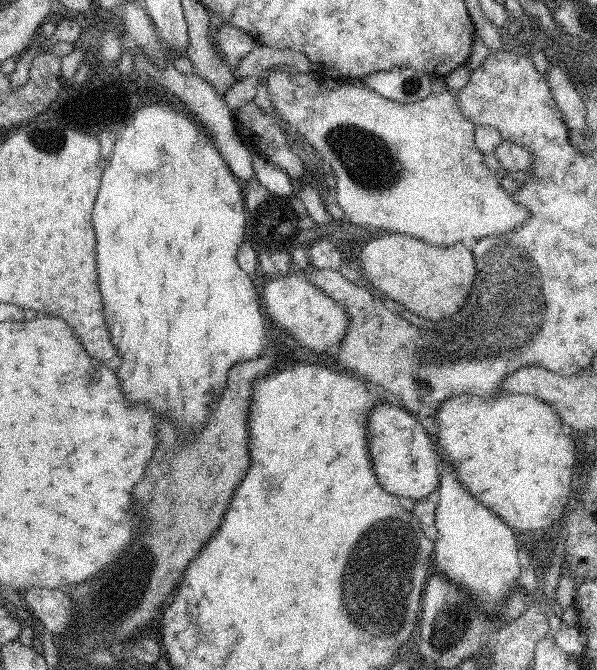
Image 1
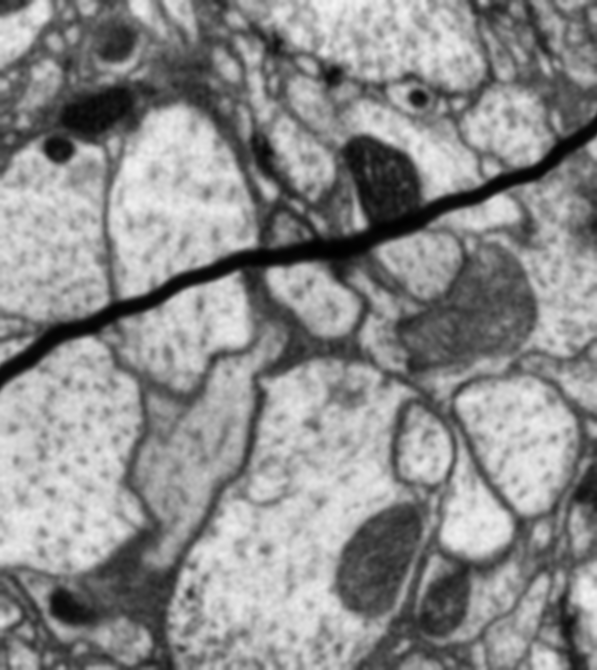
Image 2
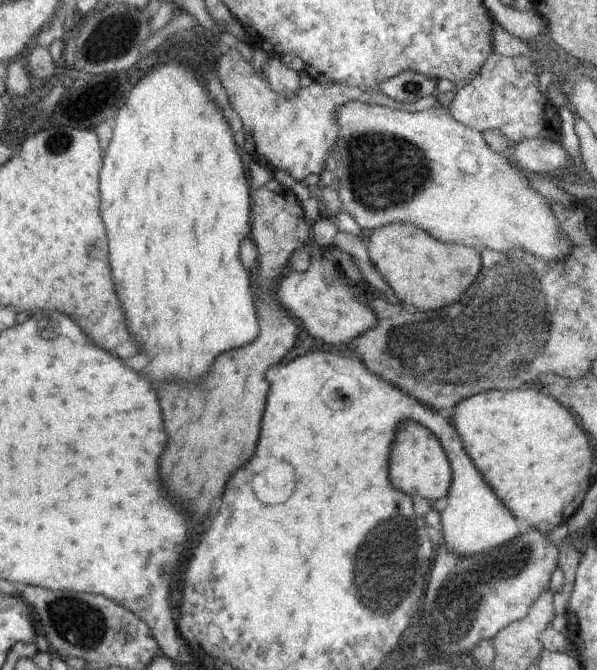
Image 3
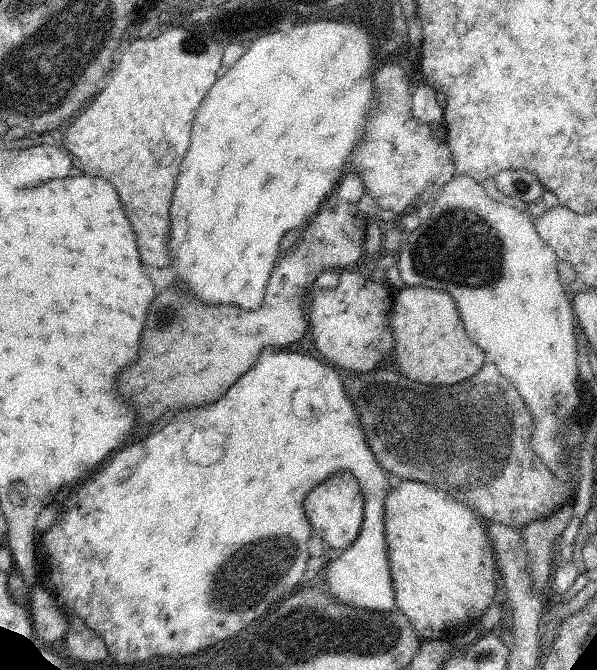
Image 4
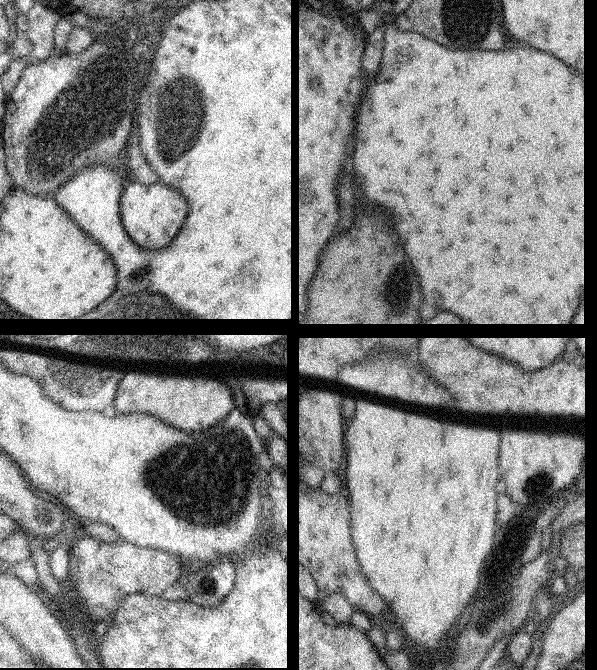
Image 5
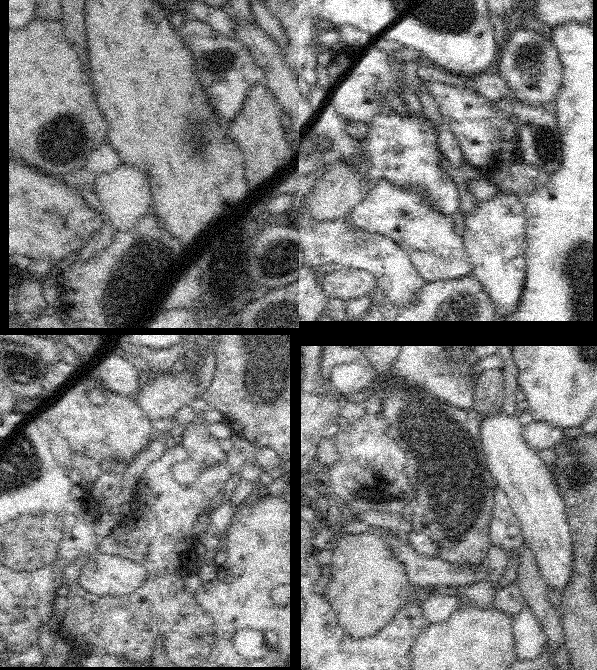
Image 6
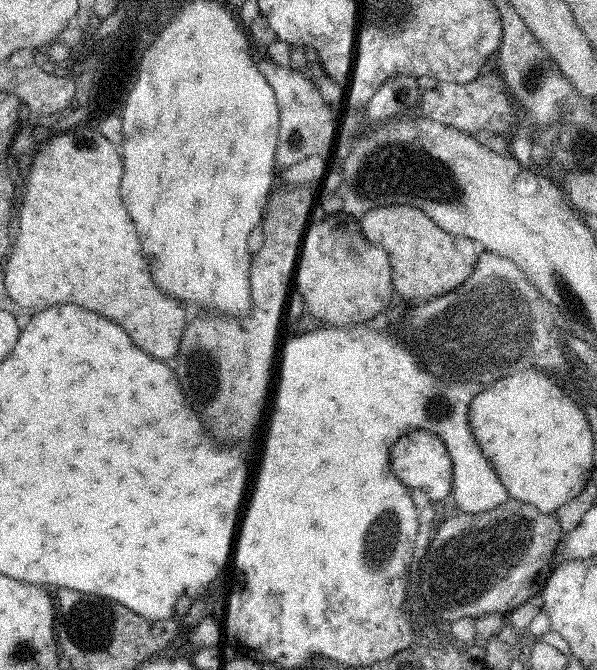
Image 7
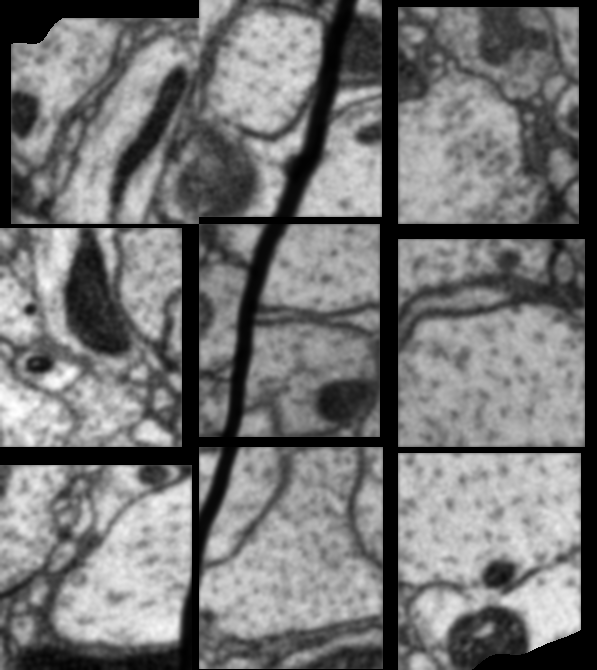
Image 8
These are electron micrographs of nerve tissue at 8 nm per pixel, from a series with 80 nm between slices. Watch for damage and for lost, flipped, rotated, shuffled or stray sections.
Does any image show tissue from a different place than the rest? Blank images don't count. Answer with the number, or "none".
6

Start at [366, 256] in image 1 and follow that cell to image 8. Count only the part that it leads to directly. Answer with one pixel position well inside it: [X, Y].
[161, 259]

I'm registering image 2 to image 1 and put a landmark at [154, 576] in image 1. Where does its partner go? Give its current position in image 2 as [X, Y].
[146, 572]

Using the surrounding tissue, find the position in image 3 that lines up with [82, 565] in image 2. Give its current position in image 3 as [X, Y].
[88, 578]

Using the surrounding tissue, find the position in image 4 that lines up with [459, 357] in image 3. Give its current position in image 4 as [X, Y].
[414, 437]

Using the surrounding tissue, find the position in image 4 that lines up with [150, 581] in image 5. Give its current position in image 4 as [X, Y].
[560, 217]

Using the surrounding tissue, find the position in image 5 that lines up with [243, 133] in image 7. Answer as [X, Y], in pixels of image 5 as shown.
[376, 529]

